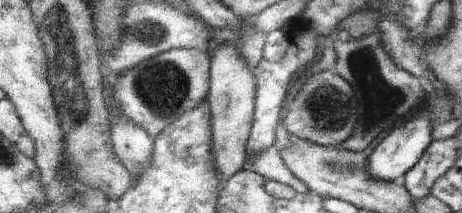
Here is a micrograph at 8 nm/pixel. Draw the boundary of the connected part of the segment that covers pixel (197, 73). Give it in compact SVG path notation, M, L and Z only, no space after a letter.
M173 48L155 54L130 70L119 74L112 83L113 97L120 113L142 127L154 140L179 116L199 107L209 89L210 57L201 50Z

